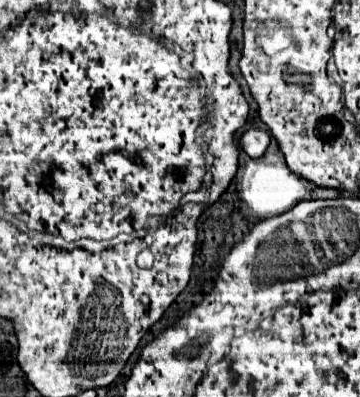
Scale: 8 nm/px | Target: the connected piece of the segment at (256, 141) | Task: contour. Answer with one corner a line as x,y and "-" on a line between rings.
248,129
240,137
240,147
250,155
250,157
262,157
266,147
270,143
270,133
262,129

